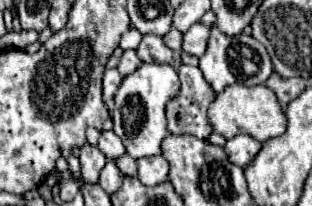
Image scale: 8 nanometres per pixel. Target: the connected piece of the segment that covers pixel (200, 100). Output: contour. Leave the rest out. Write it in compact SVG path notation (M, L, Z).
M180 64L180 92L166 104L166 120L170 134L192 134L206 140L212 134L206 110L214 98L214 90L194 66Z

